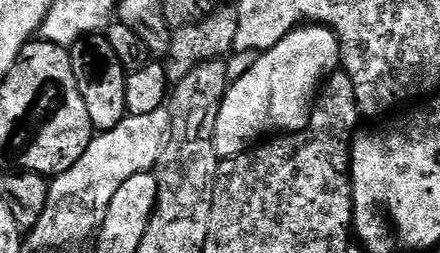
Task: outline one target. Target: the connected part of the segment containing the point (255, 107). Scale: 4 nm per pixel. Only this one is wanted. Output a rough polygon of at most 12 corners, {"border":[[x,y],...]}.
{"border":[[324,24],[287,34],[225,89],[218,157],[302,132],[342,67]]}

